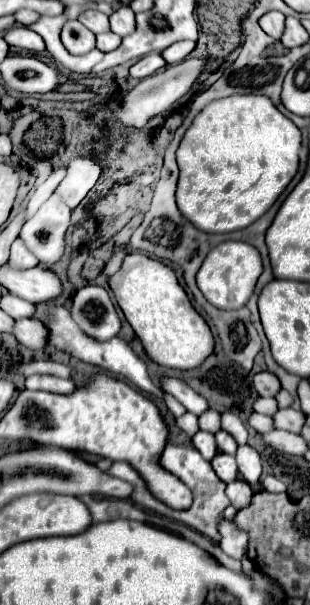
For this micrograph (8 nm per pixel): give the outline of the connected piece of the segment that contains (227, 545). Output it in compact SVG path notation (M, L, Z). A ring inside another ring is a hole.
M228 506L224 512L222 512L222 518L218 522L218 532L220 532L220 548L236 558L236 560L242 560L246 556L246 546L248 546L248 534L236 526L234 522L234 516L236 516L236 508L234 506Z

